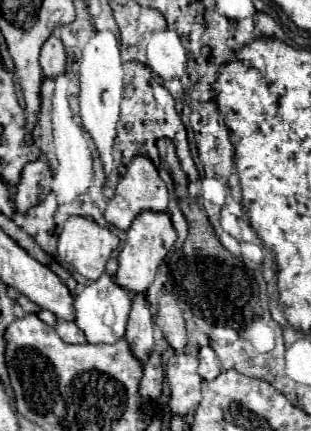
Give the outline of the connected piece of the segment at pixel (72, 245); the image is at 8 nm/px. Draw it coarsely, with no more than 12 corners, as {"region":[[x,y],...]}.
{"region":[[70,217],[58,259],[86,279],[106,271],[120,239],[94,219]]}

